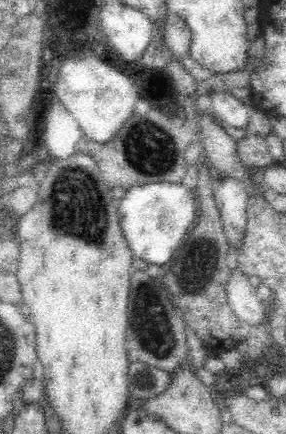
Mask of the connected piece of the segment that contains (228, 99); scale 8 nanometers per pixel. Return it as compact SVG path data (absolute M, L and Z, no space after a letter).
M211 88L208 92L211 99L212 113L226 126L245 129L251 108L238 100L230 92Z

